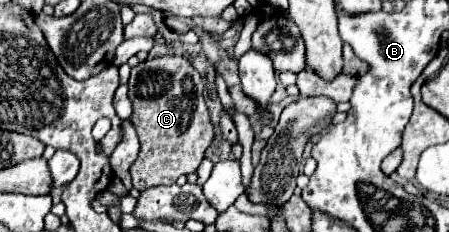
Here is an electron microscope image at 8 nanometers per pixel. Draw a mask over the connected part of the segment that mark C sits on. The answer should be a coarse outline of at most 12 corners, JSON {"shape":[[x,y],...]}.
{"shape":[[188,59],[128,81],[140,153],[132,185],[194,173],[214,139]]}

